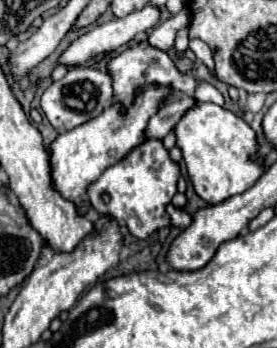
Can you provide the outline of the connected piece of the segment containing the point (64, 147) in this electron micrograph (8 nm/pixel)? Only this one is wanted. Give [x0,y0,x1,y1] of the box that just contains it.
[49,84,173,212]

